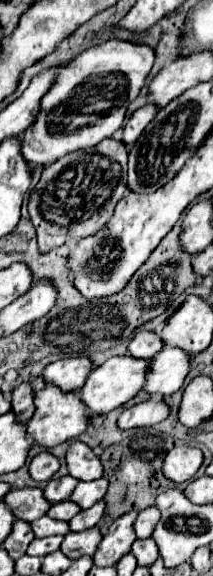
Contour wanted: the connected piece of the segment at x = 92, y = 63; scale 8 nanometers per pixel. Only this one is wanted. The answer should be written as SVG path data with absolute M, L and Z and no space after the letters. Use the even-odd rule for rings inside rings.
M110 39L74 57L66 67L62 67L62 73L58 73L54 85L42 97L34 123L20 135L20 153L24 161L30 167L46 167L66 153L94 147L102 139L110 137L122 127L126 109L146 83L152 63L154 51L150 47L120 39Z

